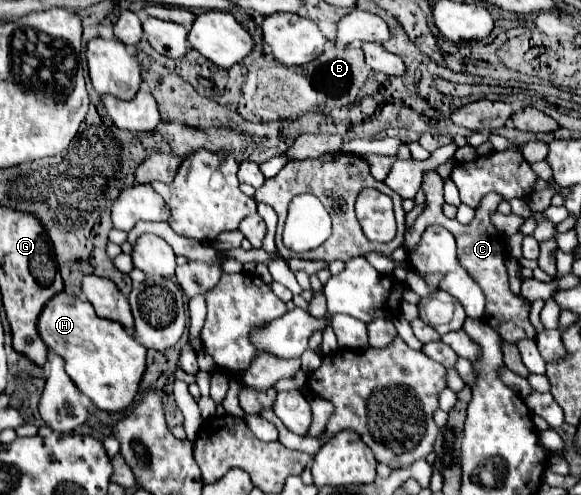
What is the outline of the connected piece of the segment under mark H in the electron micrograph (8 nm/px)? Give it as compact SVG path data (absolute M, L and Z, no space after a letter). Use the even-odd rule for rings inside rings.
M66 292L54 294L40 312L38 334L48 350L64 358L66 374L78 390L96 404L96 408L122 412L134 402L146 366L146 348L118 322L98 318L90 302Z

